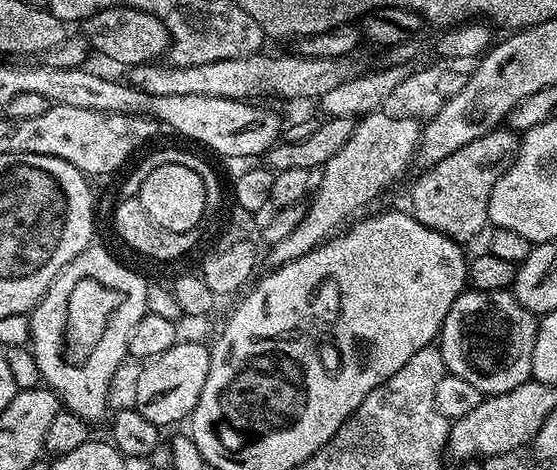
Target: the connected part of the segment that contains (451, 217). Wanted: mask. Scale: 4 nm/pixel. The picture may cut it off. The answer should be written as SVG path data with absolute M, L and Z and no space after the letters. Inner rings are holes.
M496 129L485 133L485 137L477 137L477 141L469 141L469 145L461 145L457 153L449 153L445 161L426 168L423 176L411 187L410 214L415 216L421 225L455 240L460 245L467 245L470 239L475 239L486 227L489 227L489 197L493 193L493 185L511 168L515 161L515 153L519 150L520 136L510 129Z

